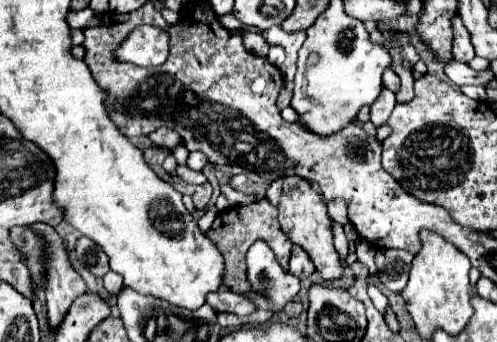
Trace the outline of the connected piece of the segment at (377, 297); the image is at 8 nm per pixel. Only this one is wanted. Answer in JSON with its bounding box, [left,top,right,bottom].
[367,284,389,315]

